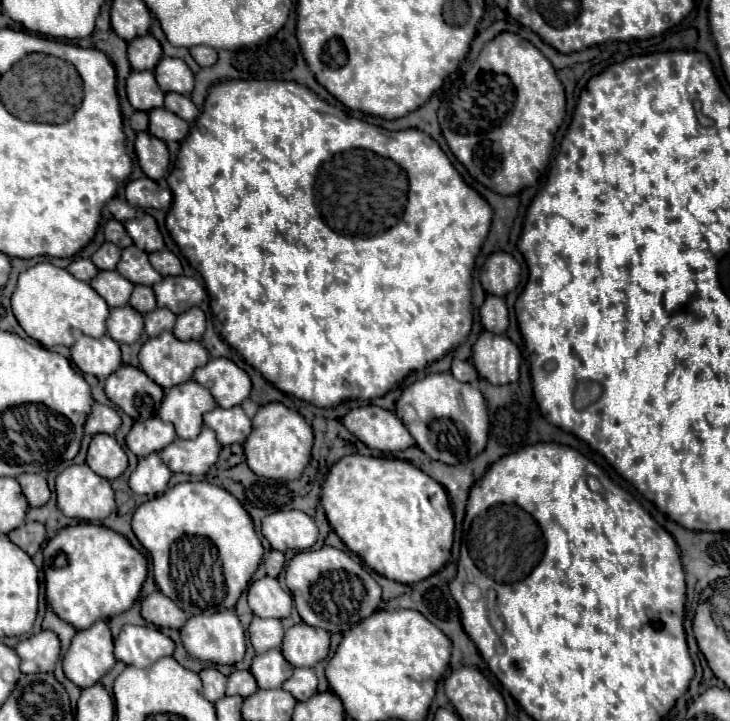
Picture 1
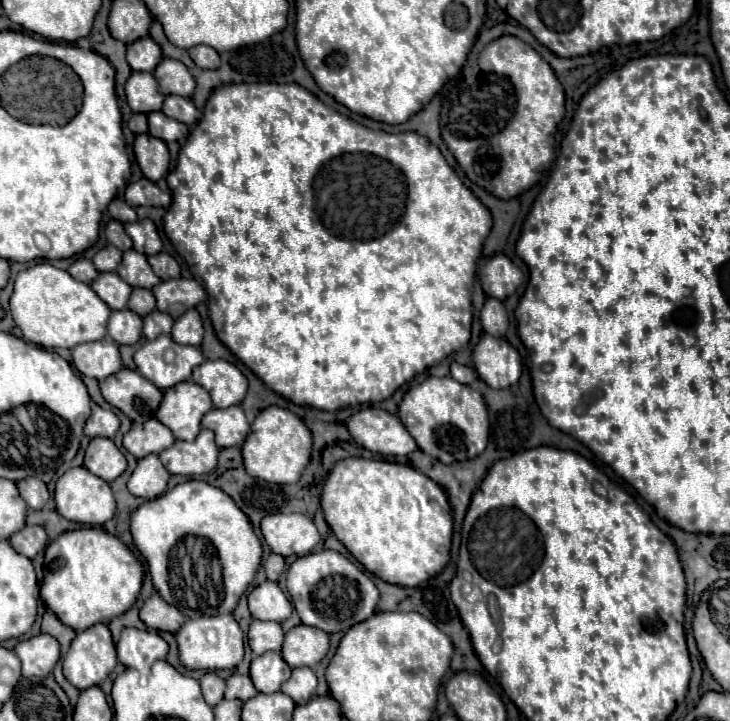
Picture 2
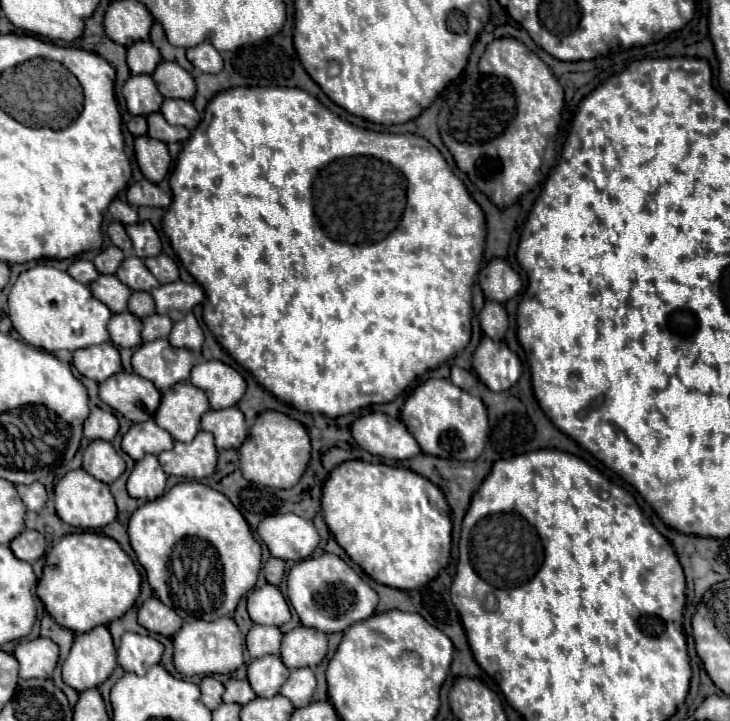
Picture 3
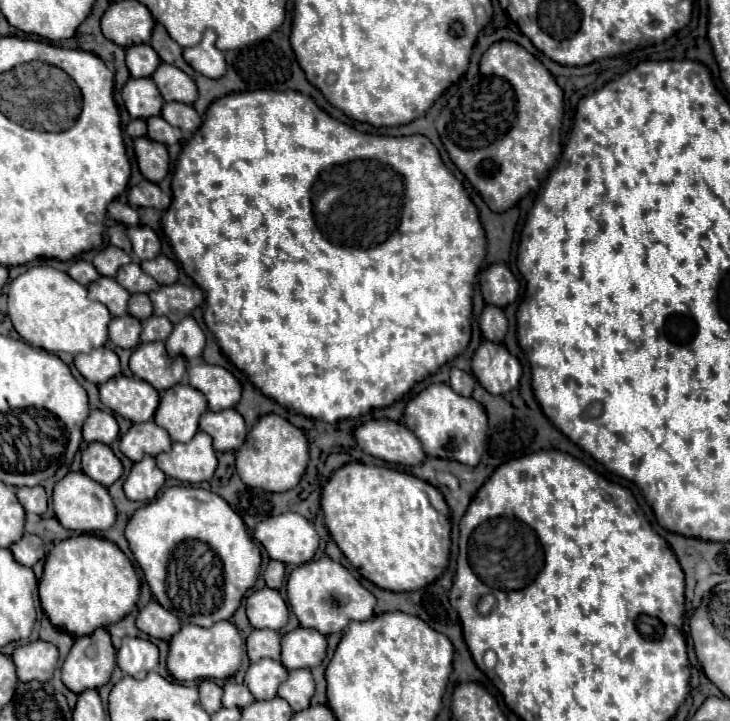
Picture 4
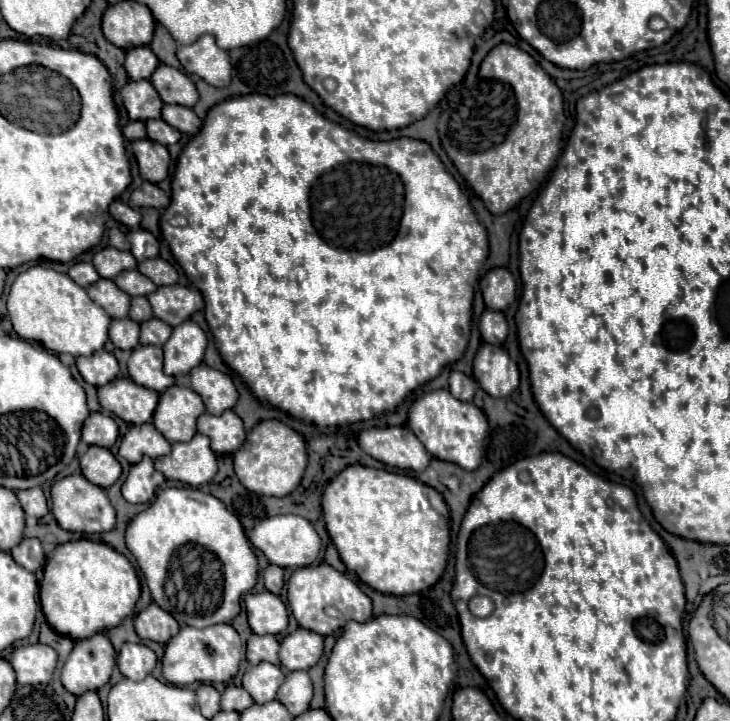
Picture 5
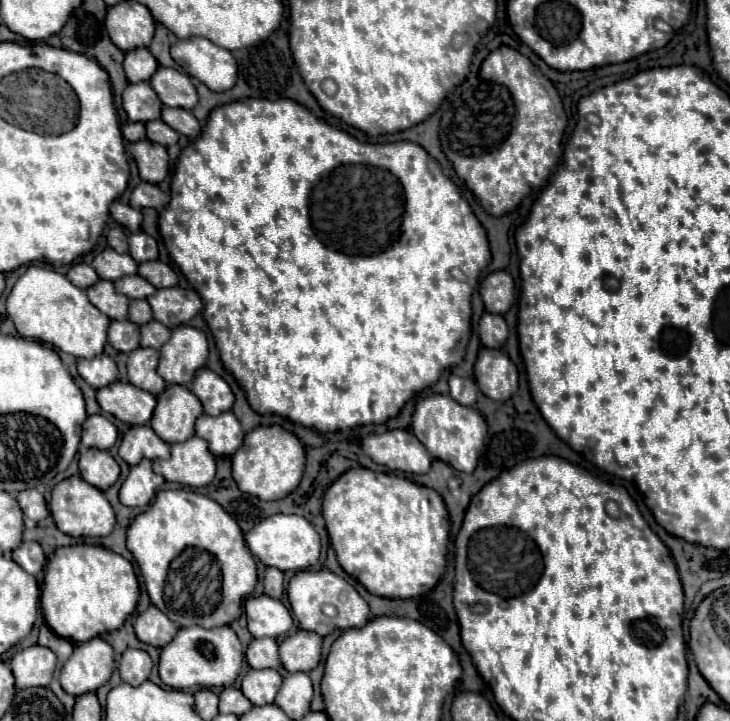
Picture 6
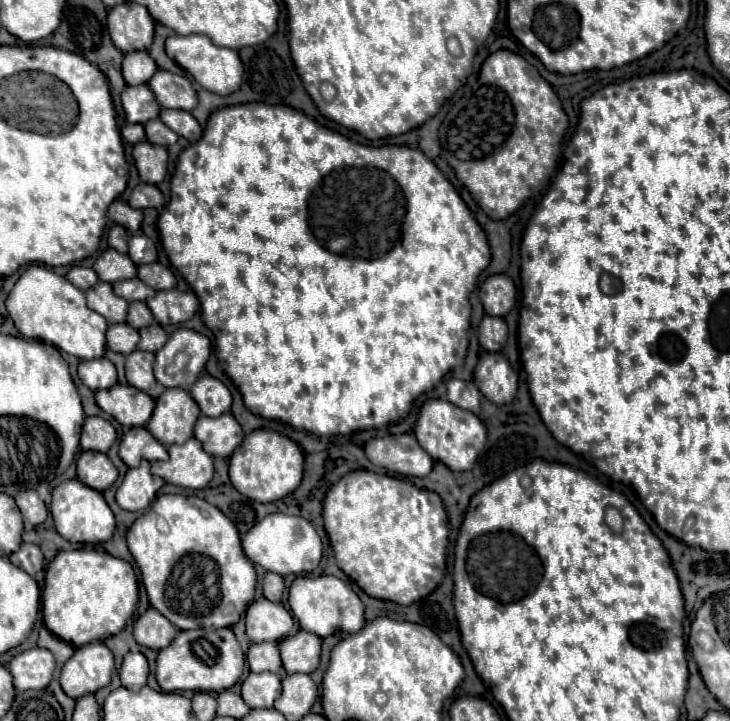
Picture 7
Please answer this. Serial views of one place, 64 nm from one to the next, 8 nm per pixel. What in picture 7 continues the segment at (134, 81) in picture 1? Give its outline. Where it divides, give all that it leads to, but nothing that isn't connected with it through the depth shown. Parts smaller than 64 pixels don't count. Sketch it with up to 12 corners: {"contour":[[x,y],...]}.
{"contour":[[146,84],[128,86],[122,106],[130,124],[146,124],[160,106]]}

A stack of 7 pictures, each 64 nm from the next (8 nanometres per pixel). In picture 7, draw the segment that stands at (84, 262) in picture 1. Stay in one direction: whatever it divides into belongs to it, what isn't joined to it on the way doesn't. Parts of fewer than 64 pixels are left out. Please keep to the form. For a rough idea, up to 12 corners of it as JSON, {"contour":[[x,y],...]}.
{"contour":[[72,266],[66,278],[80,290],[98,282],[96,272]]}

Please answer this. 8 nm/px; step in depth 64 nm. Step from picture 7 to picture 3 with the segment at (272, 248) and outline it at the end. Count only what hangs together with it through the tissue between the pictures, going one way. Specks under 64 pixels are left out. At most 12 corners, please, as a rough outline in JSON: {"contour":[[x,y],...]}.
{"contour":[[230,88],[162,230],[266,392],[338,418],[470,342],[426,138]]}

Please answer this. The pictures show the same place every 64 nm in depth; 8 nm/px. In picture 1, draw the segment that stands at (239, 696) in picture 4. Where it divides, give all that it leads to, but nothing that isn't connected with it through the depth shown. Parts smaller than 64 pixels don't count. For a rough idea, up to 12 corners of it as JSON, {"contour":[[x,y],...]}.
{"contour":[[246,670],[228,676],[226,696],[248,698],[258,690]]}

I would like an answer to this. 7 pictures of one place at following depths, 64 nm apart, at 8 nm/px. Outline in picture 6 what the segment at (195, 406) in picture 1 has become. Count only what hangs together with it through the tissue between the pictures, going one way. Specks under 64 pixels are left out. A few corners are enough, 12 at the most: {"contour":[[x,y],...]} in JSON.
{"contour":[[186,386],[158,394],[150,426],[166,442],[194,436],[202,404]]}

